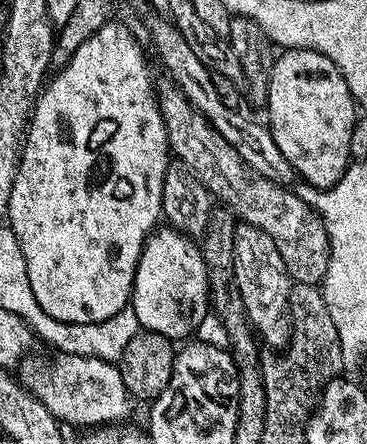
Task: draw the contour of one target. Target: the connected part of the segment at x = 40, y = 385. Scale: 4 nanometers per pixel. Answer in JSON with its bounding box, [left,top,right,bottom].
[20,351,132,426]

